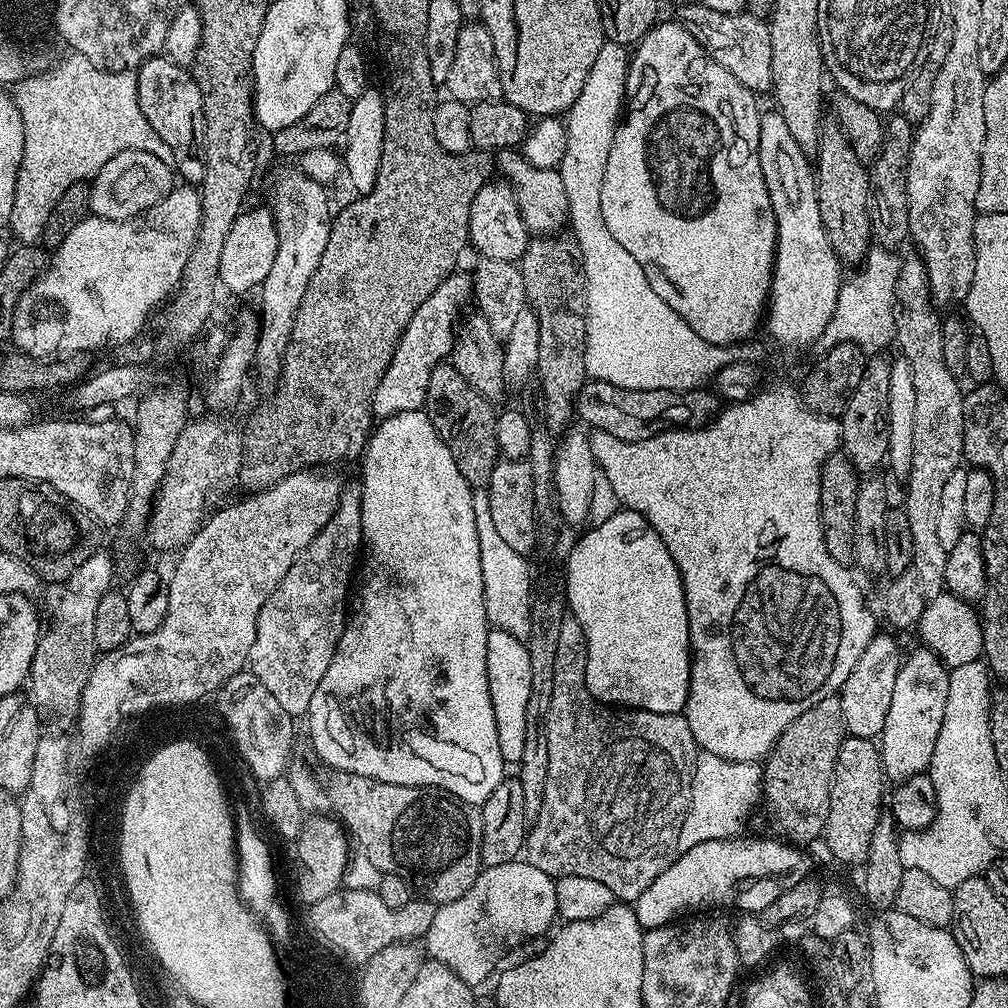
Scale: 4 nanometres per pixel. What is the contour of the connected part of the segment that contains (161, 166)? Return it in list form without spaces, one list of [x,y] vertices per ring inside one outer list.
[[[122,150],[122,154],[114,154],[114,158],[110,158],[110,162],[106,162],[106,166],[102,166],[102,170],[98,170],[98,174],[90,181],[91,215],[101,216],[107,220],[130,220],[134,216],[141,215],[172,191],[174,187],[172,176],[174,180],[173,169],[166,162],[162,162],[162,158],[146,154],[142,150]]]

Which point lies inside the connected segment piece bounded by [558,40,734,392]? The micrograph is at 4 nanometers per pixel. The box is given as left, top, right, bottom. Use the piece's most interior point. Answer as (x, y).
(633, 340)

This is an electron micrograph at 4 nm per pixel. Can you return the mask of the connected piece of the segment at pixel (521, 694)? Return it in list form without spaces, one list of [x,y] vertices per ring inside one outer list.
[[[492,628],[486,642],[486,678],[490,686],[490,706],[494,706],[494,726],[498,730],[498,750],[502,750],[505,765],[519,765],[526,742],[526,705],[532,689],[527,643],[506,630]]]

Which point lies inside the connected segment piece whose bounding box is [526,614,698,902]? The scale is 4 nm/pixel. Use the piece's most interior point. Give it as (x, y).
(618, 789)

